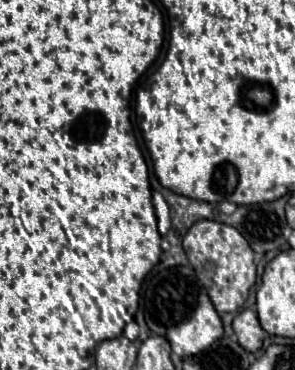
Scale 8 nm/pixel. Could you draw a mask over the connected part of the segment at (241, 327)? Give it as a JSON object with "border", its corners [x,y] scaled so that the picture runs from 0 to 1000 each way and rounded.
{"border":[[[861,838],[807,843],[793,870],[786,870],[786,886],[793,886],[820,941],[834,941],[841,951],[875,951],[888,941],[888,930],[895,930],[895,892],[888,892],[875,849]]]}

